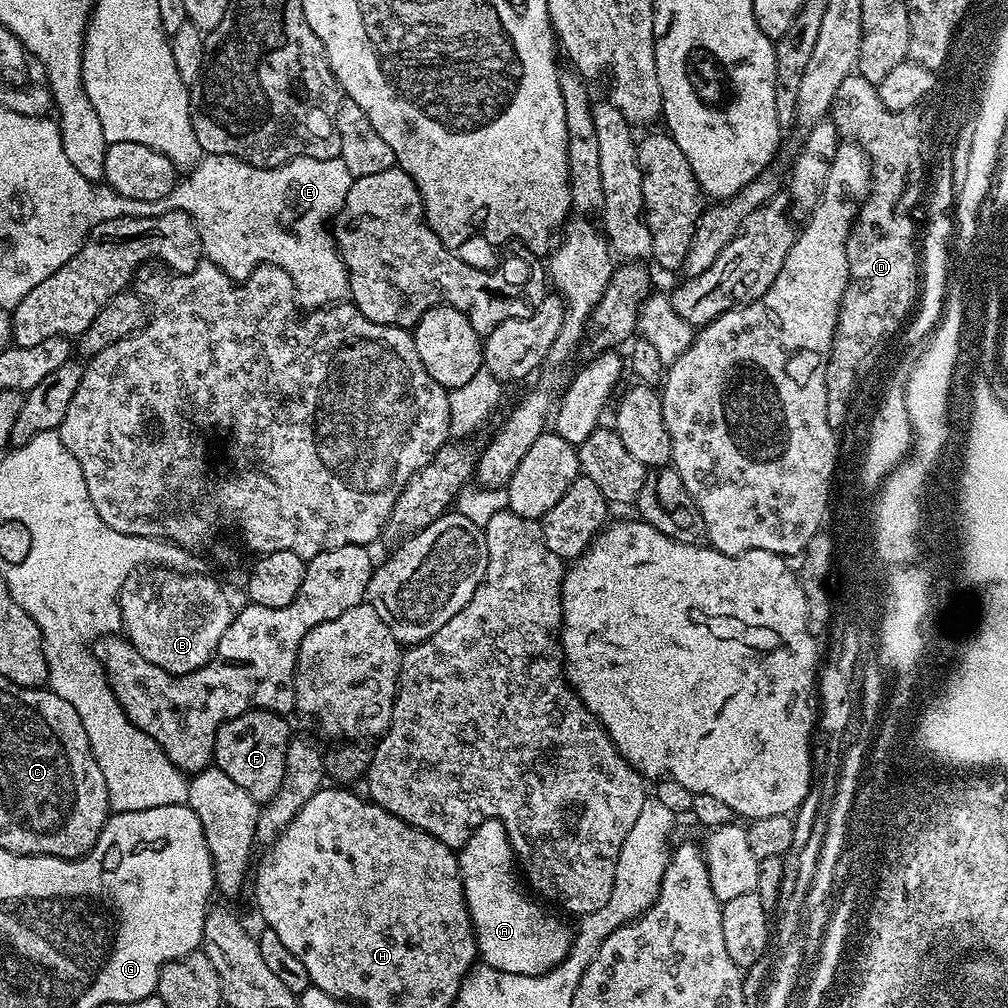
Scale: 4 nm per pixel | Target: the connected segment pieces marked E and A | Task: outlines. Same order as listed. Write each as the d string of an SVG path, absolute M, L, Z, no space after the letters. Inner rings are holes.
M22 115L16 117L16 136L24 136L24 140L32 140L32 136L36 136L36 140L40 139L40 148L20 148L20 216L44 216L44 208L40 208L40 212L32 208L32 200L36 200L32 192L52 192L52 200L48 200L52 208L60 208L60 212L84 212L84 224L80 224L80 228L72 228L72 236L81 236L80 240L64 240L64 244L76 244L78 252L94 226L103 221L120 217L160 217L162 212L184 212L192 217L200 230L203 255L233 280L243 282L261 264L273 264L290 274L293 289L305 309L323 308L343 301L349 295L348 271L330 231L330 225L346 202L346 194L354 179L350 170L346 170L346 162L342 162L339 156L325 160L299 156L276 168L259 168L233 156L205 155L185 175L189 176L185 180L183 177L176 183L174 190L166 194L166 198L150 201L126 198L107 186L95 187L98 189L90 192L91 181L84 179L75 169L66 155L64 145L58 142L55 135L43 134L39 124L39 121Z
M484 820L459 849L460 877L464 887L464 901L472 919L472 929L476 935L476 951L479 959L489 964L494 970L502 970L506 974L522 974L523 976L542 976L557 968L568 957L572 950L573 929L567 928L556 916L543 912L531 895L523 896L512 883L516 876L512 873L514 857L512 847L506 834L506 826L500 820Z

